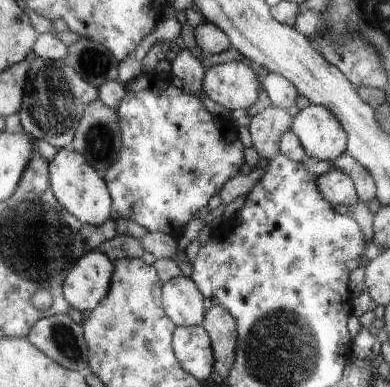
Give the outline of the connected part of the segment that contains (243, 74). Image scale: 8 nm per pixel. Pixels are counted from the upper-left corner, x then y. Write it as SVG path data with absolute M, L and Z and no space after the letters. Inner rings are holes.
M232 60L205 70L202 94L230 113L234 109L247 110L258 99L258 81L246 63Z

